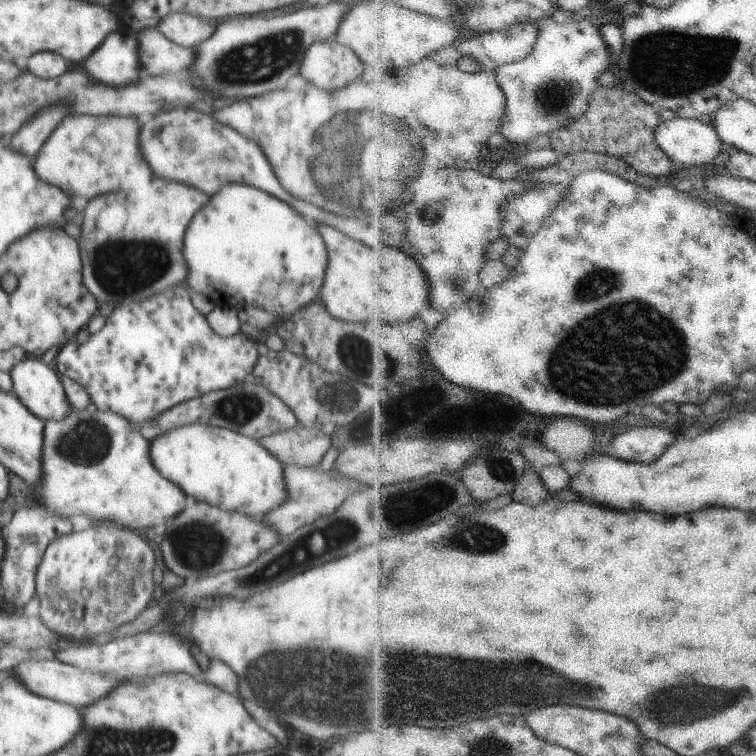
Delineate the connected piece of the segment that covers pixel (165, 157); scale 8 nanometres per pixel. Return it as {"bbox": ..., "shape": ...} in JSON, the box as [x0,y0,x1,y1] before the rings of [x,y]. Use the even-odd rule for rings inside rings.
{"bbox":[140,109,326,222],"shape":[[[173,109],[168,112],[157,113],[152,120],[144,120],[140,142],[142,142],[142,156],[152,166],[152,175],[172,182],[186,183],[208,196],[216,194],[226,184],[250,184],[262,188],[271,195],[276,194],[282,202],[288,203],[309,222],[324,222],[326,212],[296,200],[288,190],[282,188],[278,182],[270,160],[264,156],[262,148],[254,142],[244,138],[240,132],[222,126],[215,118],[190,109]]]}

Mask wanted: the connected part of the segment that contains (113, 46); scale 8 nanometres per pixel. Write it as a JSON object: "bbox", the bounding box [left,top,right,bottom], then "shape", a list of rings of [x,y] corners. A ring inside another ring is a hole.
{"bbox":[84,31,142,86],"shape":[[[118,31],[110,32],[104,42],[86,59],[84,70],[90,78],[108,86],[136,84],[142,72],[138,40]]]}

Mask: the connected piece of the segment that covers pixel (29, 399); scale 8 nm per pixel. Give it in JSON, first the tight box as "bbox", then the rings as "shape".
{"bbox":[8,356,73,421],"shape":[[[28,356],[22,362],[16,364],[16,366],[12,366],[12,370],[8,373],[13,385],[11,391],[38,418],[41,418],[43,421],[62,420],[64,416],[68,416],[70,412],[73,412],[68,398],[64,396],[64,387],[62,382],[60,382],[58,373],[56,374],[41,358]]]}

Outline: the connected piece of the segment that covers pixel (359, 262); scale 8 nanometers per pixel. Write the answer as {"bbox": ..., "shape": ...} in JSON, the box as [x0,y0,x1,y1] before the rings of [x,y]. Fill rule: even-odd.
{"bbox":[316,224,431,324],"shape":[[[320,224],[316,228],[330,254],[320,301],[335,319],[361,324],[375,322],[396,324],[419,318],[431,307],[431,282],[424,267],[404,250],[398,248],[364,246],[359,239],[342,234],[332,226]]]}

